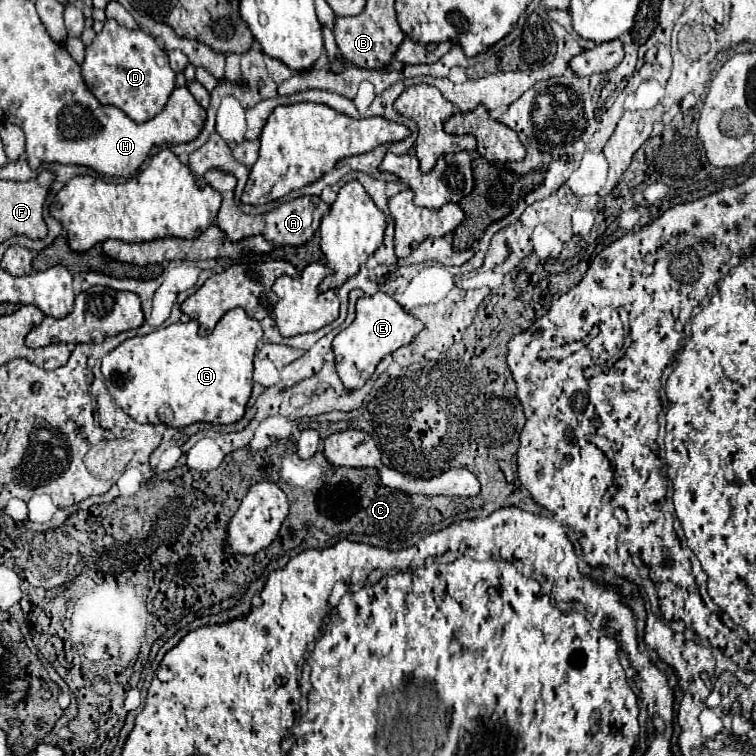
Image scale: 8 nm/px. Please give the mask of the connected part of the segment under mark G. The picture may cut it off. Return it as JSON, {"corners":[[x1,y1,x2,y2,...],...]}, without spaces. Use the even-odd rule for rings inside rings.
{"corners":[[236,307,228,311,206,337,198,333,196,321,188,321,160,327,144,337,126,339,102,359,102,375,106,377,108,393,136,423,164,423,168,427,188,427,196,421,234,423,244,417,246,403,250,399,252,359,260,339,260,321,248,317,244,309]]}

